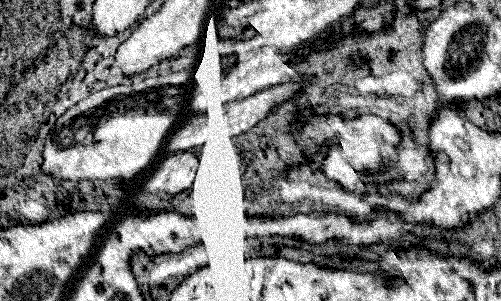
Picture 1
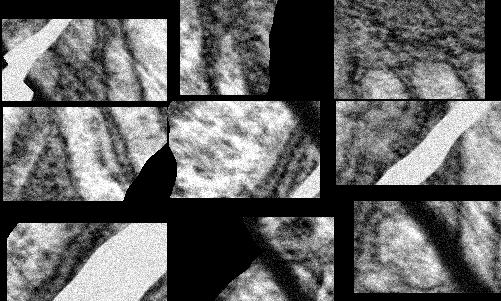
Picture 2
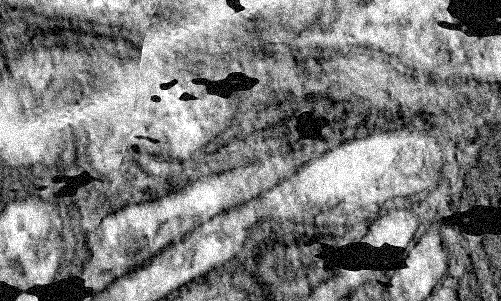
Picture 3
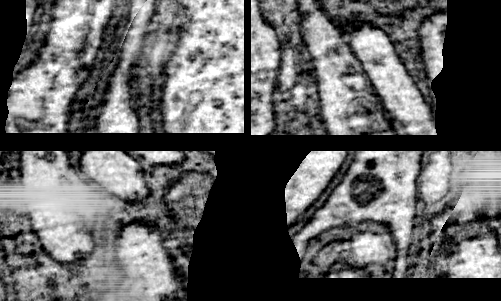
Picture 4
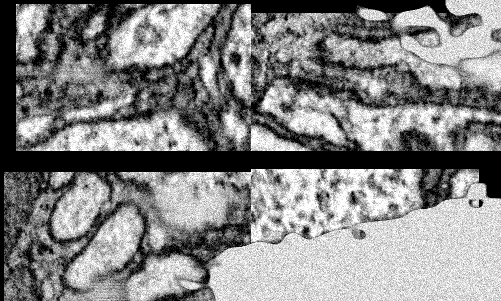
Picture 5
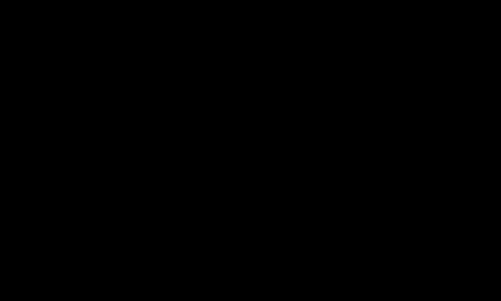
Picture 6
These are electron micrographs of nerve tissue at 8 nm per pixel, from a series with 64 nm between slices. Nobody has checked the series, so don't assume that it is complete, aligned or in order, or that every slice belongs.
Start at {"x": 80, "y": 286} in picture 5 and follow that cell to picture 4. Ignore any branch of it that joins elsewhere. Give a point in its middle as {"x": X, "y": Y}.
{"x": 110, "y": 168}

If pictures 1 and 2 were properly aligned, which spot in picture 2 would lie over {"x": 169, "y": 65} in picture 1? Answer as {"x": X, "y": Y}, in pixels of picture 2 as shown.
{"x": 60, "y": 136}

